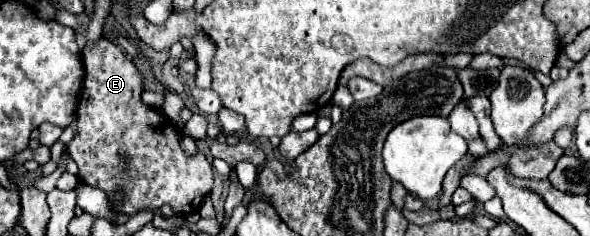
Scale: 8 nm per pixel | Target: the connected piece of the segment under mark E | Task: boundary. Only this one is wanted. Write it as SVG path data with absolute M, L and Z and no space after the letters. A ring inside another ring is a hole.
M101 38L99 42L85 44L83 66L85 66L85 82L77 106L77 134L67 144L69 156L79 166L79 180L83 184L105 190L105 194L111 194L117 186L125 188L125 198L121 202L123 214L135 214L139 210L157 210L163 204L169 204L181 216L199 210L203 198L213 188L213 166L201 152L197 152L193 158L187 158L181 148L181 134L173 128L173 124L167 122L167 118L161 112L141 102L143 80L135 64L119 50L119 46L115 46L107 38ZM121 154L127 156L127 164L123 166L121 166ZM131 168L133 170L137 168L137 176L133 178L129 176Z

